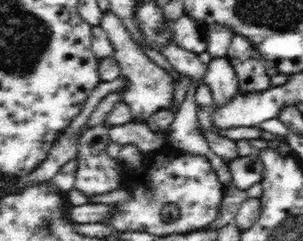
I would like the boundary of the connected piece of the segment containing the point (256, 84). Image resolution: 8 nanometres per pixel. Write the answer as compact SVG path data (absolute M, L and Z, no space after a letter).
M241 34L233 36L226 59L236 72L241 93L261 93L271 89L270 77L267 75L268 62L247 37Z

